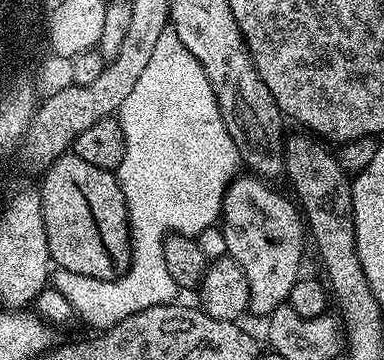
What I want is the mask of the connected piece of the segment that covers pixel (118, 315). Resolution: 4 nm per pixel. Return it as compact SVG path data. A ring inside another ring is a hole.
M172 27L162 30L150 53L146 70L142 70L134 90L130 90L126 102L122 102L118 119L126 138L118 179L126 198L128 227L132 233L132 261L128 264L128 271L114 280L95 280L67 272L65 268L56 268L50 276L51 287L56 287L61 298L82 319L89 320L96 330L113 328L130 314L138 314L150 306L170 304L177 299L174 278L170 278L170 270L164 268L164 238L169 234L196 238L202 230L215 225L222 216L224 192L242 168L242 157L222 122L210 78L206 78L206 70L198 58L182 46L182 38L178 38Z

